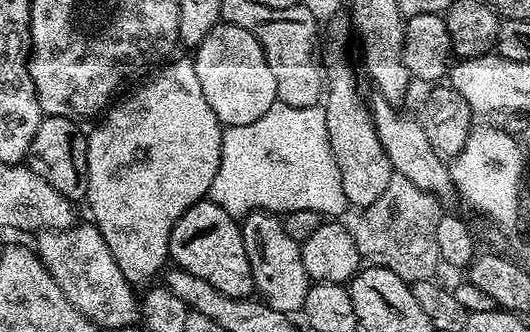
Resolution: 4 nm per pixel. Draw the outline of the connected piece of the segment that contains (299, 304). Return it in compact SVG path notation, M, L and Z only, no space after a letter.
M268 212L246 214L240 228L243 248L247 248L247 260L251 260L253 288L260 301L275 308L275 312L290 316L296 315L296 310L297 313L304 311L311 280L307 276L307 268L303 268L301 243L291 240L281 218Z

